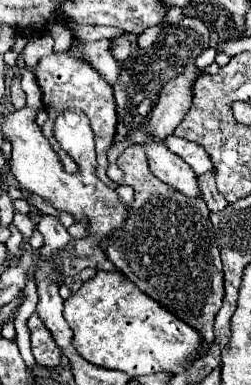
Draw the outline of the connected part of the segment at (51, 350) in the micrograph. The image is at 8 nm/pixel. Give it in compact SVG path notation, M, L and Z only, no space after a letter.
M37 313L31 315L29 329L31 329L31 347L33 347L33 355L37 363L51 367L51 369L57 367L61 363L61 349L53 343L51 333L43 325L43 321L39 321Z

